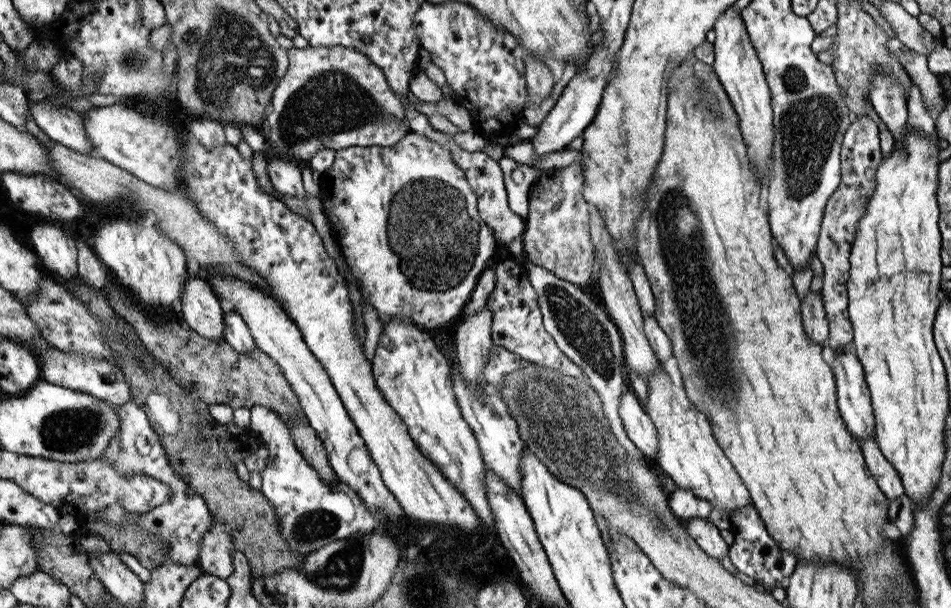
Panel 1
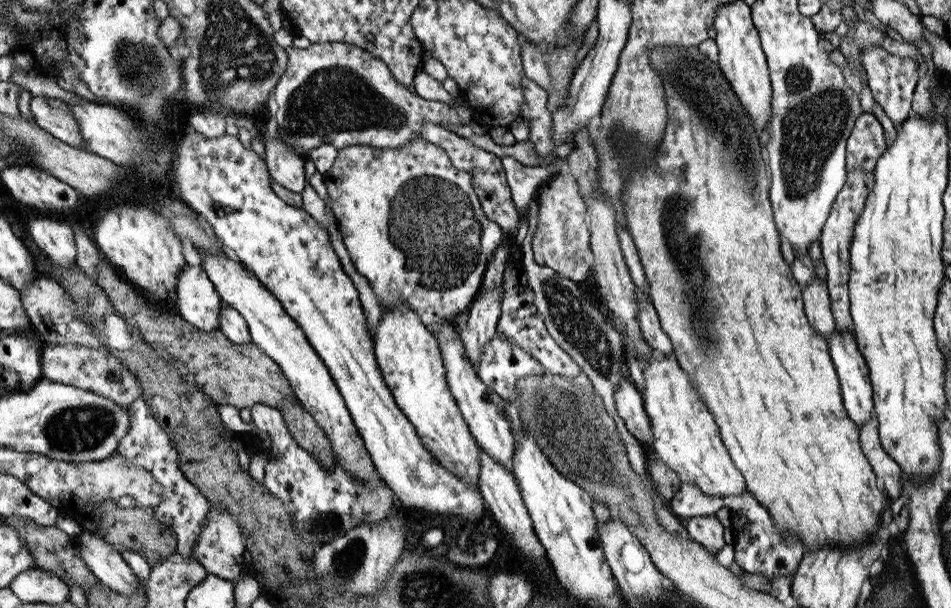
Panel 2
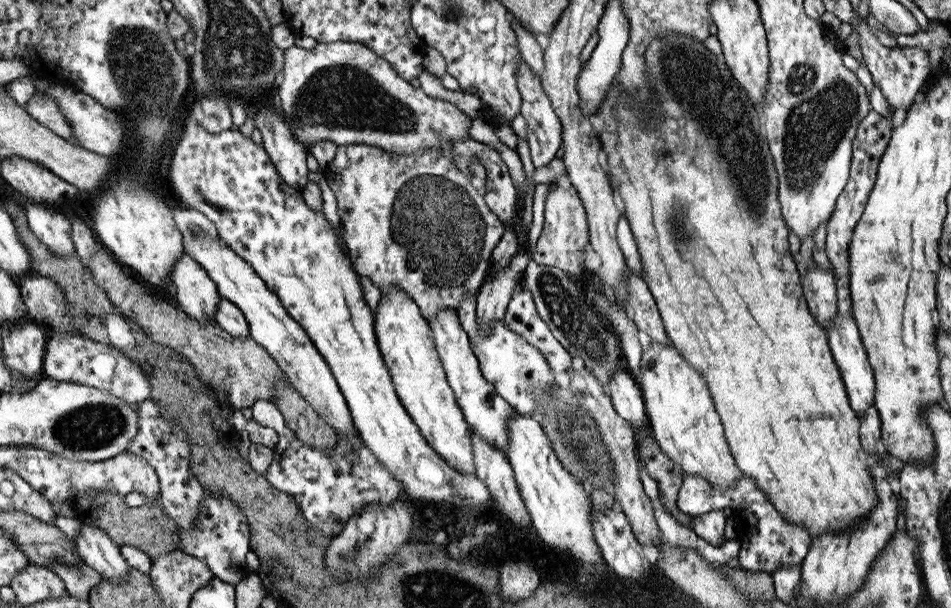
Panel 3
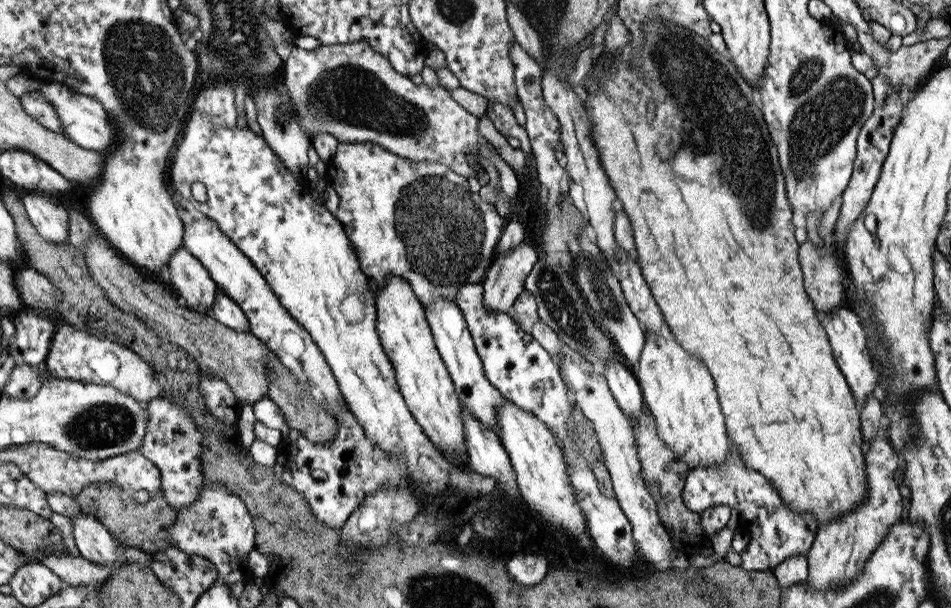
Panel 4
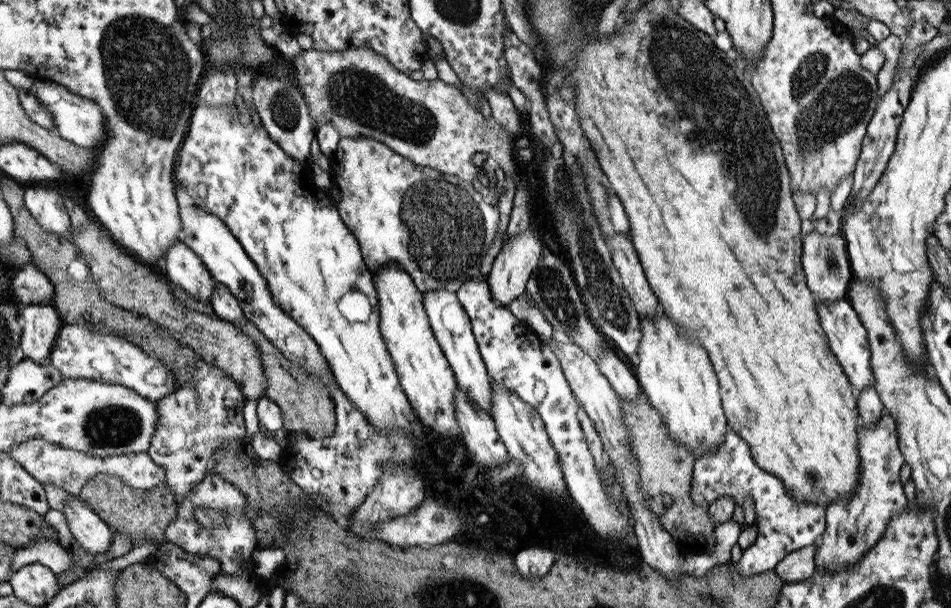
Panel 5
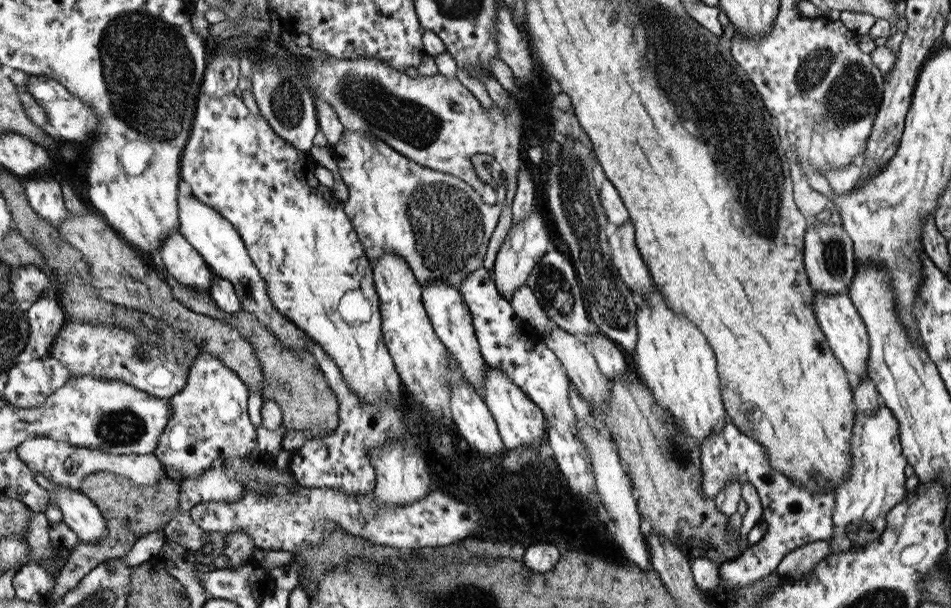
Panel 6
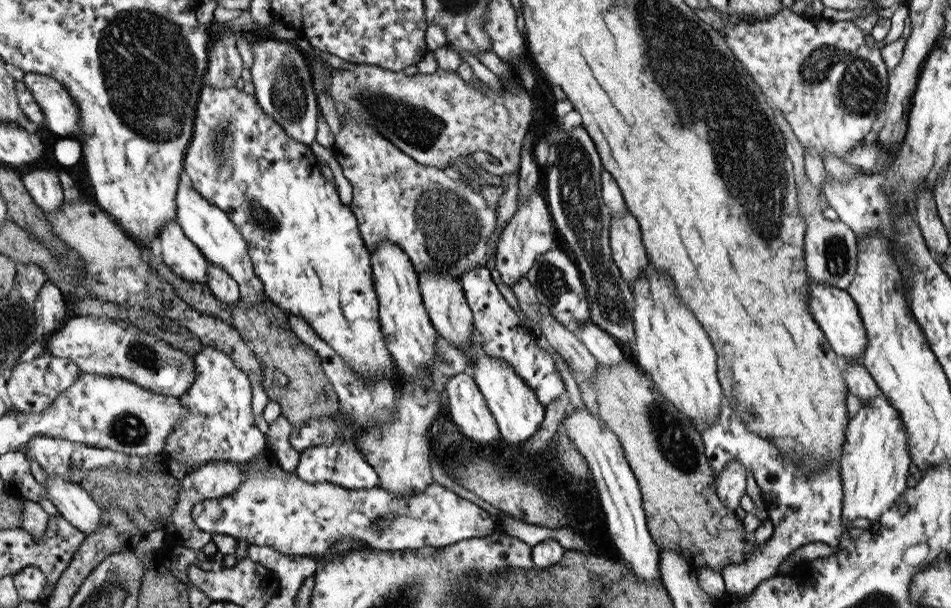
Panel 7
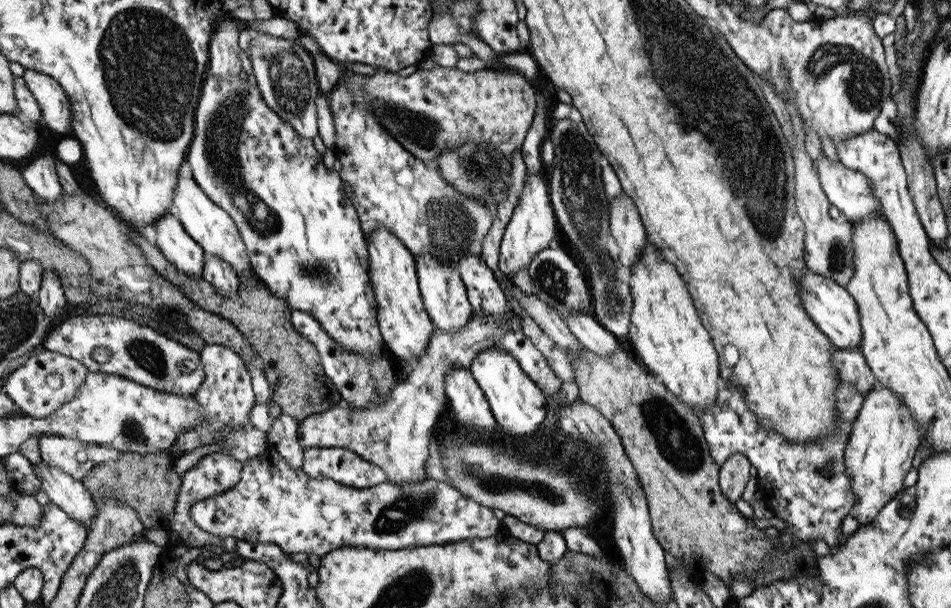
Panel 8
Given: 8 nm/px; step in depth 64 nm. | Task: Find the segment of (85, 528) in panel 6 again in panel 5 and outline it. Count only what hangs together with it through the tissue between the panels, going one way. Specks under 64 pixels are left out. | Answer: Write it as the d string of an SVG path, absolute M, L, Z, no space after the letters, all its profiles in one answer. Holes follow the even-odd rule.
M78 495L64 504L63 513L72 536L82 549L94 555L110 549L113 544L111 527L84 500L80 500Z

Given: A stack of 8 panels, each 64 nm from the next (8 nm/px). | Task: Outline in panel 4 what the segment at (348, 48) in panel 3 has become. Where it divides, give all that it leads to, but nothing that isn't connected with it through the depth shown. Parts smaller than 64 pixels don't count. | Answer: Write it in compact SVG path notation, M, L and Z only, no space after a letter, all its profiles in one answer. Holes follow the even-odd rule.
M367 42L319 45L314 50L295 45L279 77L310 140L320 133L332 133L338 142L370 141L410 161L446 164L452 172L473 181L476 175L467 156L484 148L498 154L478 133L479 117L454 100L446 87L414 84Z

